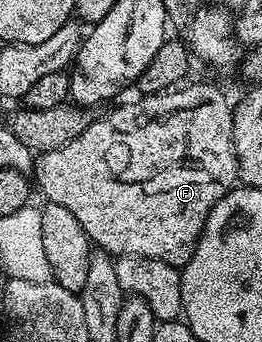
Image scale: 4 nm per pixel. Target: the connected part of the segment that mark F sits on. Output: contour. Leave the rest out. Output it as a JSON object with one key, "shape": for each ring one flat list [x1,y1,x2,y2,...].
{"shape":[[201,83,185,88,164,91,162,95,143,95,136,103,127,103,124,107,109,112,104,119,96,118,87,126,85,133,81,133,81,137,73,137,73,141,69,141,69,145,61,145,61,149,44,151,38,156,33,179,38,190,39,187,43,190,44,200,53,201,57,205,65,205,65,209,69,209,69,213,73,213,73,217,77,217,77,221,81,221,92,244,106,249,112,256,140,255,146,259,160,259,180,269,186,267,187,262,193,257,200,237,203,236,203,226,207,223,213,205,221,197,230,193,232,187,236,186,238,179,235,178,240,178,239,162,235,156,235,146,233,145,235,112,232,100,227,100,226,93,211,83]]}

